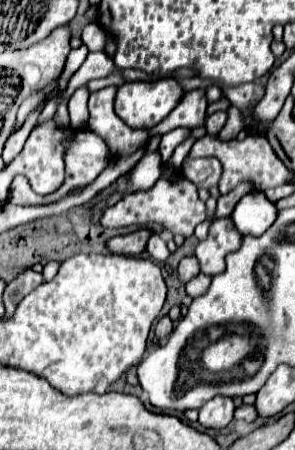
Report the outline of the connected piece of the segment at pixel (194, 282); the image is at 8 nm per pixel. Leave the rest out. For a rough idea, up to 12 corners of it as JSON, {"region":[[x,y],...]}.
{"region":[[199,273],[187,283],[187,295],[203,295],[211,285],[211,277]]}

